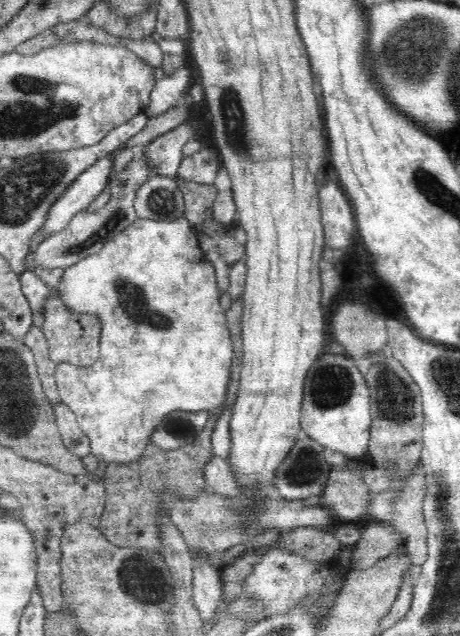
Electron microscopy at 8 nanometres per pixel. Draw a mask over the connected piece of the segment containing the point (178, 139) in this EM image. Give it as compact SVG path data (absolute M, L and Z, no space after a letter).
M209 118L206 126L193 121L179 125L176 129L155 137L148 142L143 150L143 157L149 161L149 167L155 169L156 175L175 178L177 169L182 161L183 145L190 140L197 140L202 133L207 133Z

